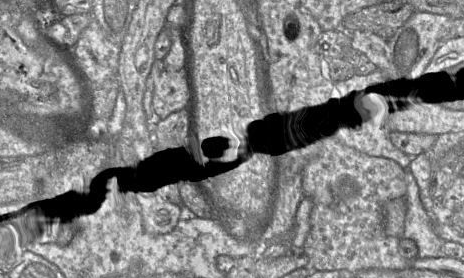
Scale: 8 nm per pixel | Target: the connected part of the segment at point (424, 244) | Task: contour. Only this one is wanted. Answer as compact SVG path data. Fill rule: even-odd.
M409 167L405 169L407 183L407 214L402 237L415 241L418 247L418 258L444 257L445 241L434 230L432 216L424 208L417 181Z

